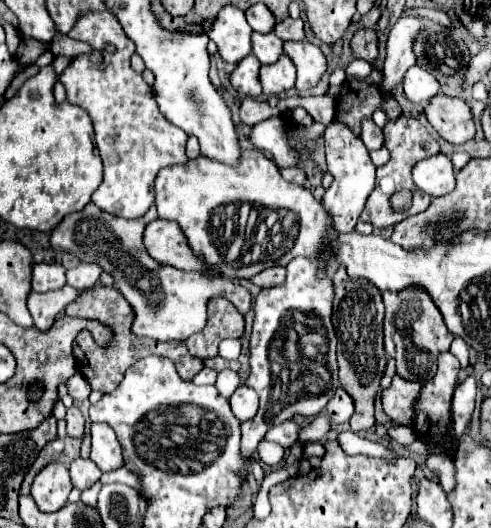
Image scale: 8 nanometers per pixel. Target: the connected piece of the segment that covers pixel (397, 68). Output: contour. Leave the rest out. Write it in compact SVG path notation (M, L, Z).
M402 16L390 30L388 36L388 54L384 62L384 90L392 90L398 82L402 82L408 68L416 66L416 54L412 50L412 42L416 40L416 34L426 26L426 18L422 16Z

